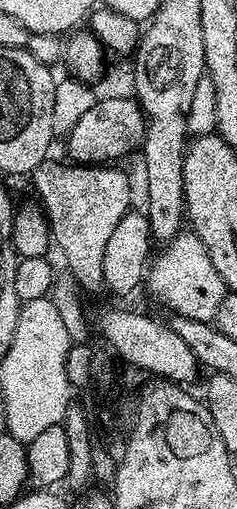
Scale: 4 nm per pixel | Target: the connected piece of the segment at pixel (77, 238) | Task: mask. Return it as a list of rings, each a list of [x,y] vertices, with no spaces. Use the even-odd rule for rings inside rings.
[[[46,158],[31,173],[33,186],[41,197],[41,208],[44,217],[51,227],[54,245],[59,246],[69,266],[70,275],[76,280],[77,285],[86,293],[95,292],[103,286],[104,252],[110,234],[117,228],[121,217],[130,210],[131,184],[125,173],[115,169],[117,167],[107,164],[70,164],[71,166]]]

